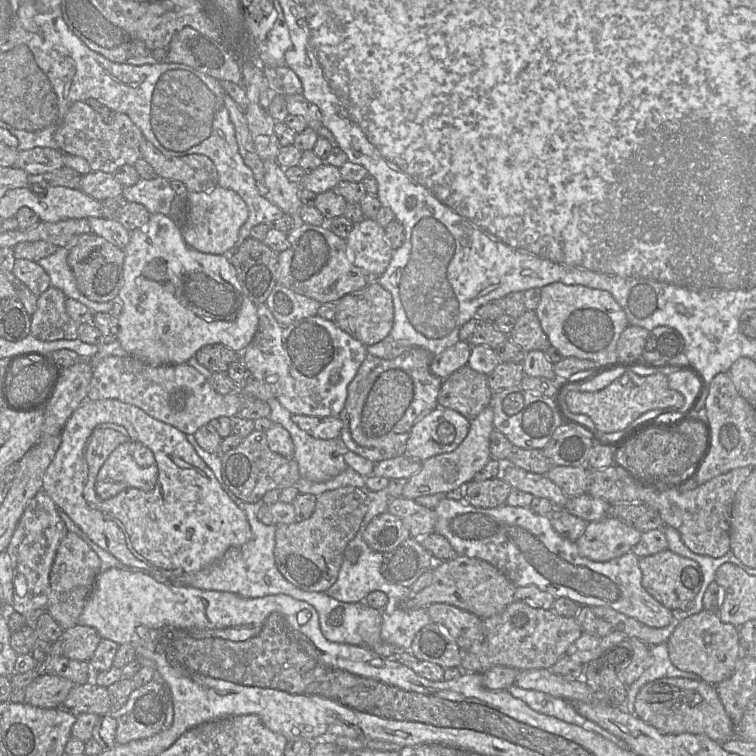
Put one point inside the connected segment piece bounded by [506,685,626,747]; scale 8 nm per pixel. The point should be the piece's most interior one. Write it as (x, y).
(541, 702)

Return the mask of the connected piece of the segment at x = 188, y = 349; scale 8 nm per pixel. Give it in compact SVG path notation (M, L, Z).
M160 213L151 214L149 221L144 226L130 232L129 243L123 250L123 285L117 296L122 303L123 310L118 316L119 332L117 334L117 340L127 355L134 356L151 366L162 366L187 363L191 357L195 357L196 352L202 347L214 343L223 344L238 353L243 353L257 330L257 306L244 294L237 279L234 267L224 255L206 254L189 248L183 240L181 228L179 228L168 216Z

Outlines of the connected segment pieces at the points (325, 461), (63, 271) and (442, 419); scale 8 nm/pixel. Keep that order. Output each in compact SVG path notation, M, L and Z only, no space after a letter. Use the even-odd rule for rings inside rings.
M275 397L266 402L270 406L270 420L285 428L291 436L294 444L293 458L298 463L300 478L312 482L325 482L340 474L347 467L344 462L344 453L347 448L340 438L319 439L312 437L291 420L292 414Z
M57 247L57 250L48 257L37 261L50 277L50 284L61 290L66 298L72 298L85 305L93 313L108 312L111 310L114 301L94 302L80 293L76 286L75 277L67 261L68 248Z
M436 407L412 426L406 443L405 455L423 462L435 455L452 452L467 436L470 421L455 410Z

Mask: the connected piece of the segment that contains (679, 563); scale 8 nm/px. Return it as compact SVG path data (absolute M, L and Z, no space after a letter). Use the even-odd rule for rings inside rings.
M667 549L639 558L639 568L642 573L642 586L654 599L671 611L687 609L689 603L694 600L699 592L703 582L703 574L696 561Z

